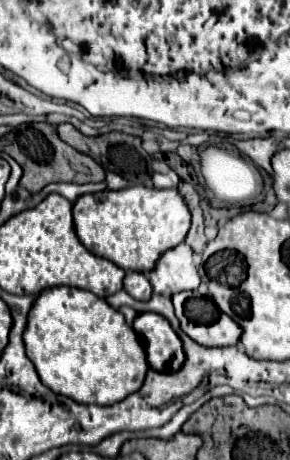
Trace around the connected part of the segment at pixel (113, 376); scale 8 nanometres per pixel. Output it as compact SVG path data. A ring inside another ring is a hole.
M50 287L36 297L26 321L24 345L40 381L78 403L114 405L138 391L148 371L144 347L122 313L102 297L76 287Z

